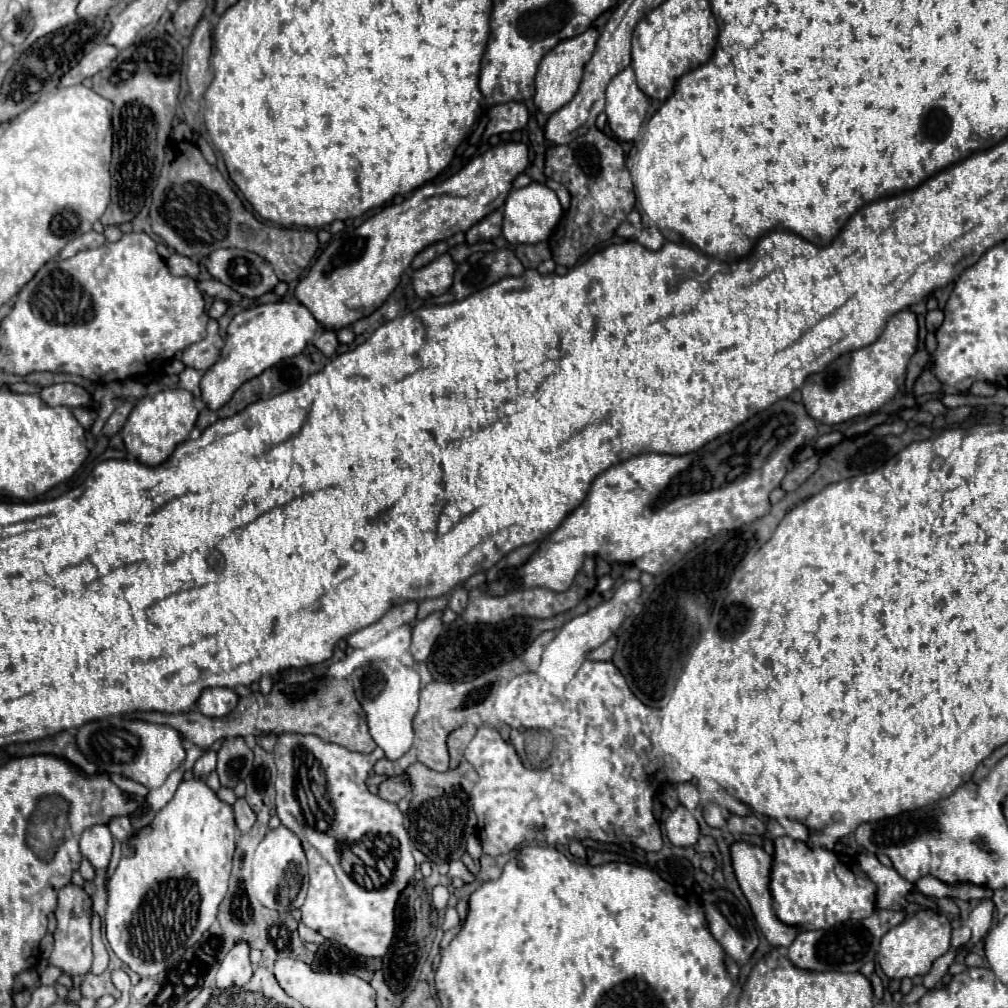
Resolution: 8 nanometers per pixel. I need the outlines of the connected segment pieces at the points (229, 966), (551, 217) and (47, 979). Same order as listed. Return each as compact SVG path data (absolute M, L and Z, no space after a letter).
M237 943L225 961L221 963L221 969L215 977L215 983L219 989L229 989L229 987L243 987L253 975L251 961L249 961L249 947L245 943Z
M531 183L523 189L513 189L509 193L505 205L503 205L503 213L505 213L503 237L512 245L535 244L539 241L548 240L549 235L555 229L555 225L559 224L564 215L557 195L541 183Z
M49 965L49 967L41 973L41 983L43 983L43 985L55 985L61 975L63 975L63 971L61 971L59 967Z

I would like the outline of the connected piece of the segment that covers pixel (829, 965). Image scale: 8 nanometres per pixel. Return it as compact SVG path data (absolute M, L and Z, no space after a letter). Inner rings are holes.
M877 909L873 915L861 921L849 921L823 931L801 931L787 949L789 961L805 971L841 971L857 973L867 961L873 961L875 949L879 949L881 937L905 919L907 911L883 911Z

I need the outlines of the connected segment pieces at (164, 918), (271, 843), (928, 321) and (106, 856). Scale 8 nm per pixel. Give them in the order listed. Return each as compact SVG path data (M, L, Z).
M191 779L189 783L181 781L177 787L175 797L155 815L155 819L141 829L141 835L137 835L137 839L133 839L131 847L133 853L131 855L123 855L119 861L119 867L115 869L113 877L109 879L109 903L107 903L107 915L105 915L105 927L107 927L107 941L113 949L113 953L137 975L141 977L155 977L157 973L165 971L165 967L171 967L173 961L177 963L177 959L181 959L181 955L193 947L203 933L211 927L211 923L217 917L217 909L219 903L223 901L227 887L229 887L229 877L231 877L231 861L233 861L233 851L235 851L235 841L237 841L237 827L235 827L235 819L233 819L233 809L231 805L223 803L217 799L217 795L205 785L203 779Z
M285 827L267 831L253 859L253 889L261 905L279 913L289 913L291 905L305 887L305 877L307 877L307 859L299 839Z
M935 309L935 311L929 311L927 315L925 315L925 327L927 327L927 331L937 331L937 327L943 323L943 311L939 311L939 309Z
M93 825L83 831L79 841L81 853L95 869L107 869L113 851L113 837L107 825Z

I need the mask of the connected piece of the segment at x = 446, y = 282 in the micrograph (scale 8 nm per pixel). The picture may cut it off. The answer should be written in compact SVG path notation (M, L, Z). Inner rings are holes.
M445 253L445 255L439 255L437 259L433 259L433 263L413 271L411 283L413 283L415 293L421 299L429 299L429 297L443 295L451 287L453 273L455 273L455 263L453 263L451 255Z

